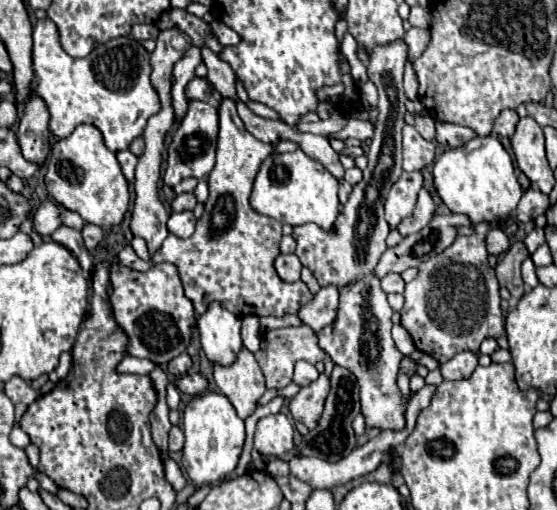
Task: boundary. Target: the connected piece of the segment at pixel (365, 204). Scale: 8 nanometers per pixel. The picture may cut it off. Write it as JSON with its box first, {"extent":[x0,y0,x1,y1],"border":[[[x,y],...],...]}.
{"extent":[292,41,406,429],"border":[[[396,41],[390,45],[380,45],[372,51],[370,63],[368,63],[368,77],[370,81],[378,87],[378,117],[374,123],[374,137],[370,143],[368,151],[368,167],[364,169],[364,179],[352,187],[352,193],[342,207],[334,229],[324,231],[318,225],[306,223],[300,227],[294,227],[292,237],[296,239],[296,255],[302,261],[304,267],[312,271],[320,287],[336,285],[340,289],[340,305],[338,305],[338,315],[332,325],[326,325],[316,333],[320,349],[324,349],[336,365],[352,371],[358,379],[360,385],[360,403],[362,403],[362,413],[366,419],[368,427],[380,427],[384,429],[402,429],[404,427],[404,405],[406,401],[402,399],[398,385],[396,385],[396,375],[398,375],[398,363],[402,359],[402,353],[396,349],[390,329],[392,329],[392,307],[386,301],[386,293],[380,287],[380,279],[372,277],[372,269],[376,269],[380,255],[386,251],[386,237],[390,233],[390,227],[384,219],[384,197],[388,195],[392,183],[396,183],[402,175],[402,127],[404,127],[404,115],[406,115],[406,95],[402,89],[402,73],[406,65],[406,45],[404,41]]]}

